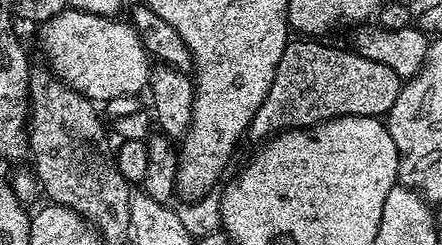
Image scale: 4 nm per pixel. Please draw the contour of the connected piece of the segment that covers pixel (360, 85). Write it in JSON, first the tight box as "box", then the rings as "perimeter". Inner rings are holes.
{"box":[249,38,403,135],"perimeter":[[[296,38],[289,41],[280,62],[276,64],[276,76],[268,88],[268,96],[262,102],[258,115],[250,123],[249,133],[269,135],[271,131],[280,132],[286,127],[309,128],[325,119],[344,118],[347,114],[376,119],[389,114],[396,96],[403,88],[403,79],[399,78],[390,66],[380,64],[376,60],[359,58],[352,50],[346,50],[320,44],[312,38]]]}

